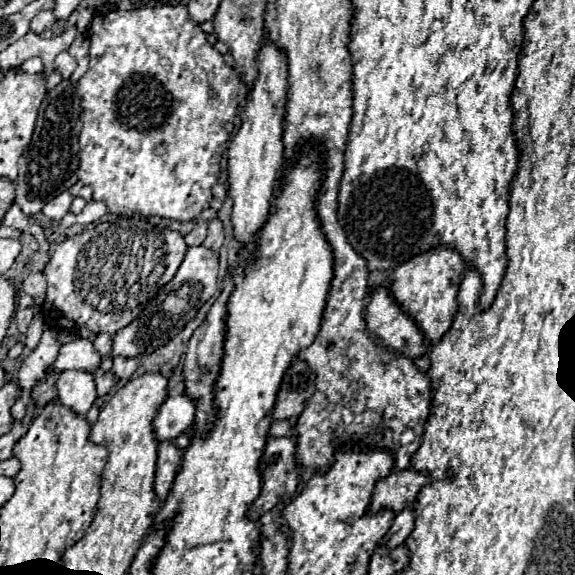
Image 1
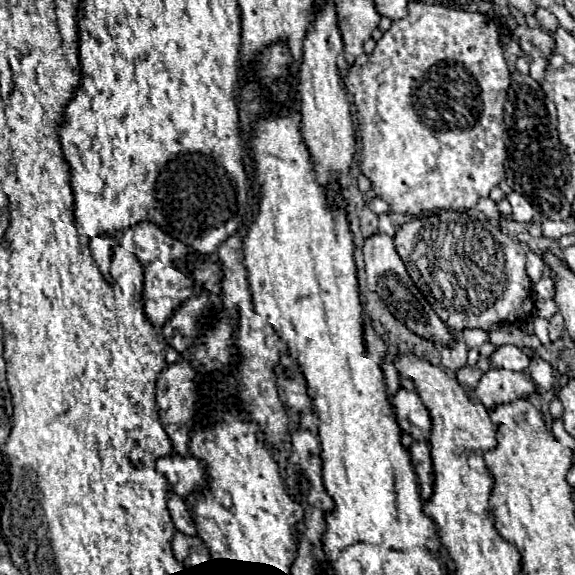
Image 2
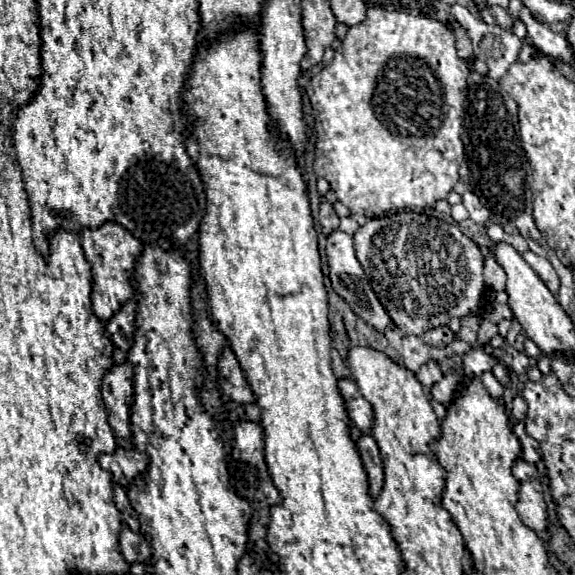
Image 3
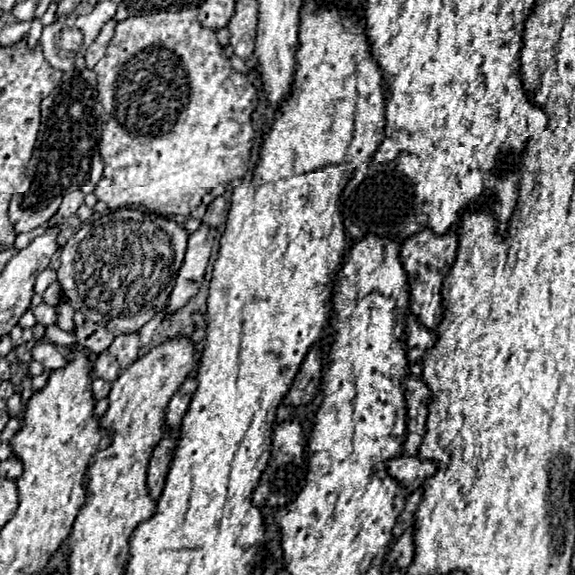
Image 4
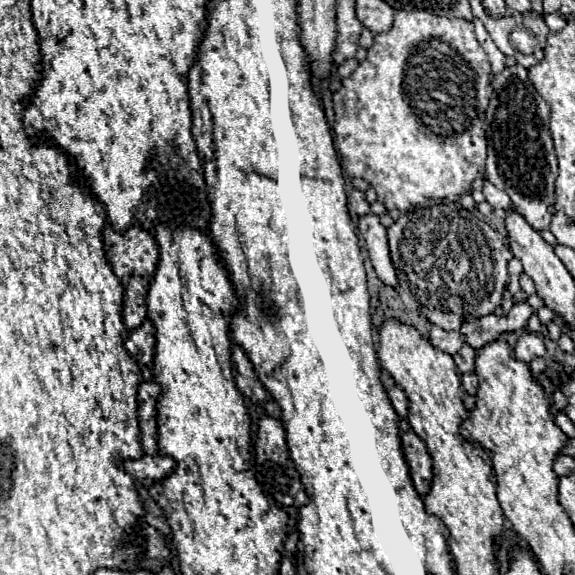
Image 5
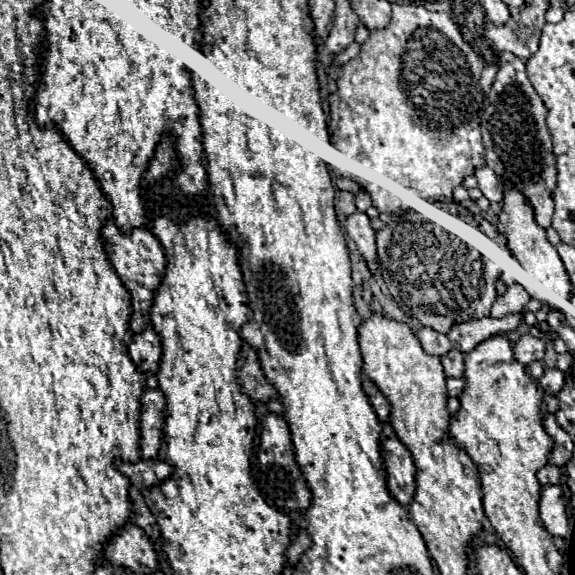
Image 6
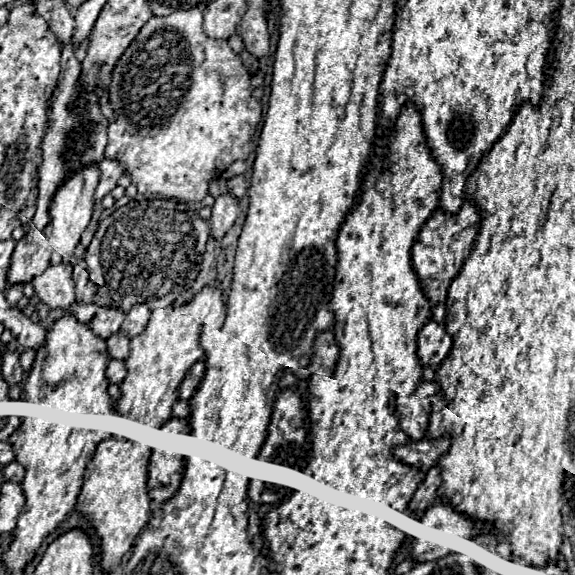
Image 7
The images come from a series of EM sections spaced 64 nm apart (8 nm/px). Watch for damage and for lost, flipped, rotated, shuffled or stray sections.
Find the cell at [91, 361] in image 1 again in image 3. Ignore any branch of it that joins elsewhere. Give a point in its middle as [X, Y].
[479, 362]

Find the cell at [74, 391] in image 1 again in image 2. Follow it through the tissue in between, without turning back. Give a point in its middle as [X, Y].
[499, 385]

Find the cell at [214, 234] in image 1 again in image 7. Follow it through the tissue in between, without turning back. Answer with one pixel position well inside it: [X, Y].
[237, 184]

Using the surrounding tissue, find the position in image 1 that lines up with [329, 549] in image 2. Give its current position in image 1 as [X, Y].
[252, 551]

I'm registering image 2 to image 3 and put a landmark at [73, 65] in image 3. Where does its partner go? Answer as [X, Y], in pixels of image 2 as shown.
[113, 61]

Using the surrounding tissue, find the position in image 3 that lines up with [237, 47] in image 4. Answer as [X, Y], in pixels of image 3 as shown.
[324, 46]

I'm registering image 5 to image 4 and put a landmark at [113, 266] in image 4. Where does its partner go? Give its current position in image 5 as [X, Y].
[459, 263]

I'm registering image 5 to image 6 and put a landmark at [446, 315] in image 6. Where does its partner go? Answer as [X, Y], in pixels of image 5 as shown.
[455, 310]

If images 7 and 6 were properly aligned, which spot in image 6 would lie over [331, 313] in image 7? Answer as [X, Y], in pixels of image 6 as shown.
[249, 324]

